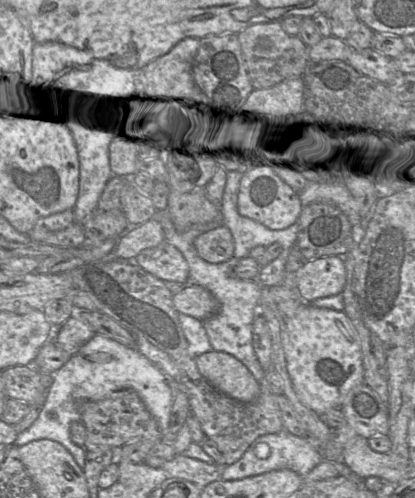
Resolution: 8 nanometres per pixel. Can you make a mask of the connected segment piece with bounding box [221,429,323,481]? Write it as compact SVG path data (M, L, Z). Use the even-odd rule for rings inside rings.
M283 429L256 438L239 460L224 467L221 479L238 480L279 469L289 469L304 476L321 461L323 457L320 448L310 438L295 436Z

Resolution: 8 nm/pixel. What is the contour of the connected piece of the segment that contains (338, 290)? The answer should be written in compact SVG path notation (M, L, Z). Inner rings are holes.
M341 256L309 260L296 273L296 291L304 302L310 303L319 298L342 294L346 278Z

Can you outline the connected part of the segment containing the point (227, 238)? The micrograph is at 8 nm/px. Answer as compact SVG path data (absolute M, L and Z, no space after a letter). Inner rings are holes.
M224 224L200 234L194 241L197 254L205 261L219 264L230 260L234 255L234 240Z

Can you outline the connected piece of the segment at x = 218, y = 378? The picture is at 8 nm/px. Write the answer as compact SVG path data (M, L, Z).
M211 350L195 357L201 375L219 392L242 402L252 402L260 394L260 382L237 358Z

